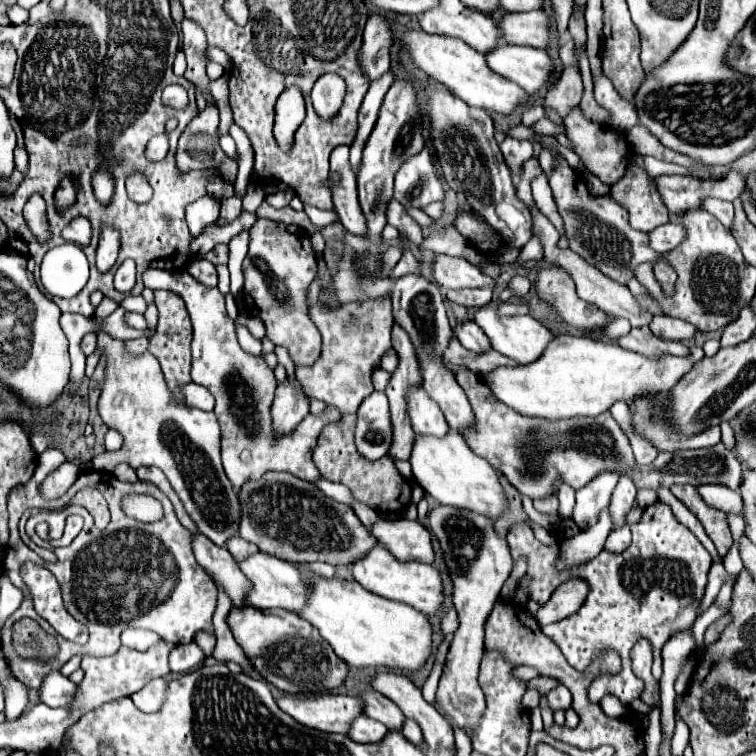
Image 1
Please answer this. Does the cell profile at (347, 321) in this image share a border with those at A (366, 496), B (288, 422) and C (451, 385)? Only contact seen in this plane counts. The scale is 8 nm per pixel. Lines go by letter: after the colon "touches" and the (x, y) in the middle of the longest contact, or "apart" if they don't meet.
A: touches (347, 413)
B: touches (302, 389)
C: touches (391, 311)

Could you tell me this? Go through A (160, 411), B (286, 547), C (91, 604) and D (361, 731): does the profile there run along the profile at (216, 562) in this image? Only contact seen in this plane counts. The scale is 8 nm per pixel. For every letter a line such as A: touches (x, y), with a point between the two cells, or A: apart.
A: touches (210, 540)
B: apart
C: touches (199, 565)
D: apart

